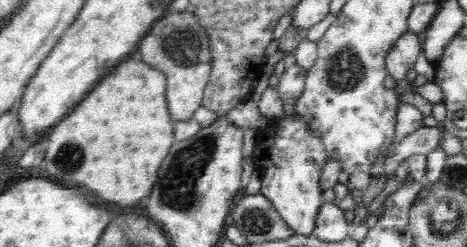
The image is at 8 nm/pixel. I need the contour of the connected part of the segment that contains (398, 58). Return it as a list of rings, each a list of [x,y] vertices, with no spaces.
[[[406,31],[395,40],[395,46],[387,54],[385,65],[388,74],[397,80],[406,80],[408,72],[415,67],[422,52],[417,34]]]

